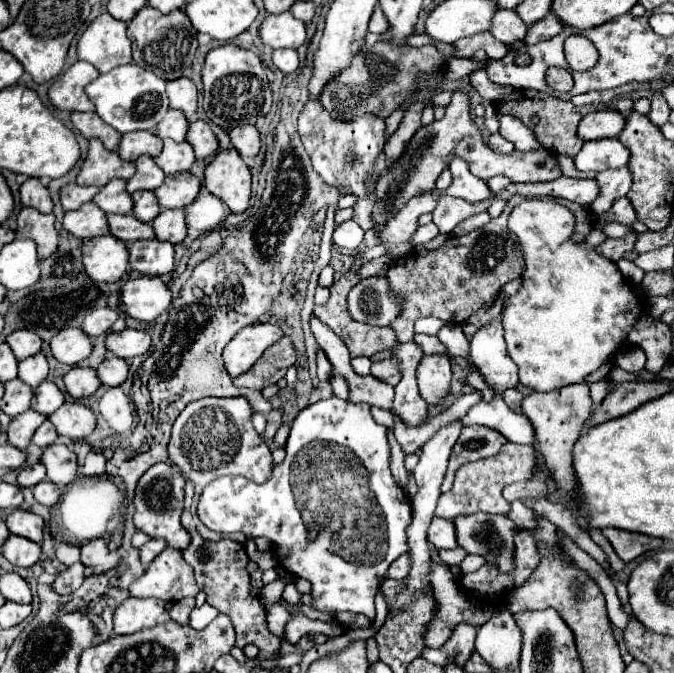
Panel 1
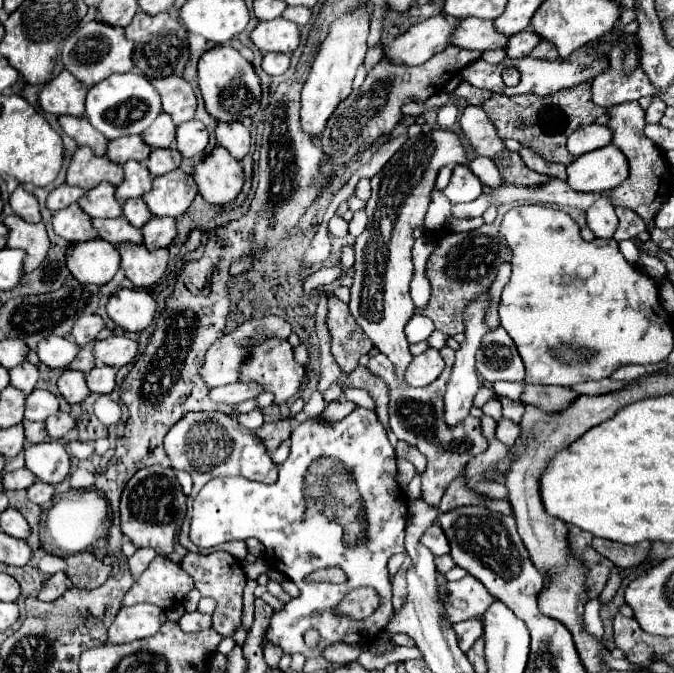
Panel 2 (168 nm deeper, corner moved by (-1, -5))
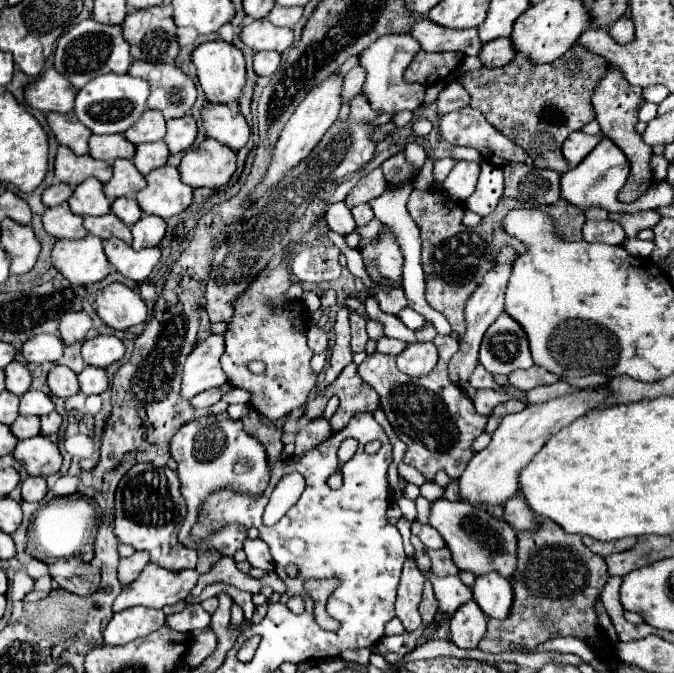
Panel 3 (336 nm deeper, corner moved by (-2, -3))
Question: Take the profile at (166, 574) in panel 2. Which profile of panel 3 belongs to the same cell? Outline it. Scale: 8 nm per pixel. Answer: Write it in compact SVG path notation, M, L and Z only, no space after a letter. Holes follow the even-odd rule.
M148 563L144 571L138 575L138 579L122 589L122 593L116 597L112 605L112 611L118 613L136 605L162 609L164 605L184 601L188 593L194 589L198 575L200 573L196 573L196 569L170 573L160 565Z

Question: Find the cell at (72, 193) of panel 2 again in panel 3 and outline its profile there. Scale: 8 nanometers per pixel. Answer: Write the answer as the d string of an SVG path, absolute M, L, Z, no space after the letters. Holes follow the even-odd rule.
M54 183L52 187L48 187L42 193L42 203L46 207L54 207L54 205L60 205L60 203L68 201L70 195L72 195L72 187L68 187L66 183Z

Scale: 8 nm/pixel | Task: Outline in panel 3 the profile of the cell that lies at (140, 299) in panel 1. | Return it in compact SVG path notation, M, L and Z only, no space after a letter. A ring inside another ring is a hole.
M110 283L96 293L96 313L104 325L124 331L146 321L146 303L124 283Z

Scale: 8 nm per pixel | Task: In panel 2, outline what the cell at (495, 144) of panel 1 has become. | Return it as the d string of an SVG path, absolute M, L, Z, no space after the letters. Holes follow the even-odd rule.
M509 149L503 151L503 153L499 153L493 161L495 161L495 165L497 165L497 169L499 169L499 173L501 173L501 177L503 177L505 183L515 183L515 185L529 187L529 185L545 183L549 179L545 175L539 175L539 173L531 171L525 165L525 161L519 157L519 153L509 151Z

